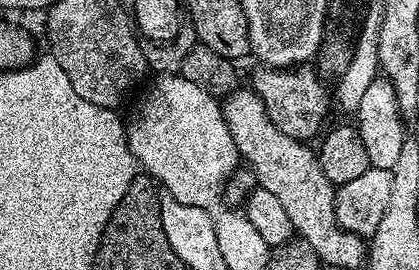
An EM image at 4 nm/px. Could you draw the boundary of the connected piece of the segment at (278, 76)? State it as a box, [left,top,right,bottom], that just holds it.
[251,67,329,142]

